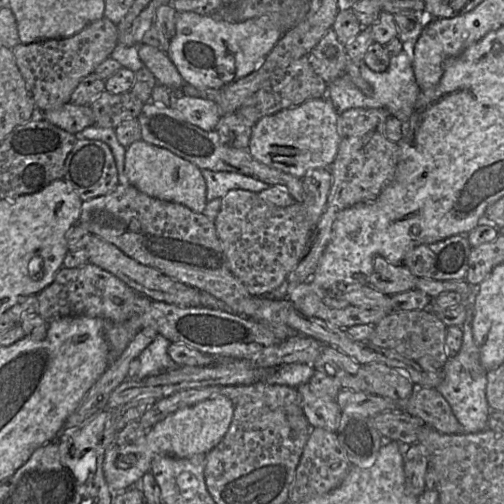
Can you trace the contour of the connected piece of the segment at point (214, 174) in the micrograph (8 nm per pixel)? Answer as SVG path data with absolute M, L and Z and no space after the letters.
M203 169L201 172L206 181L207 202L215 198L222 199L232 190L247 190L259 193L269 187L267 183L240 173L208 169Z

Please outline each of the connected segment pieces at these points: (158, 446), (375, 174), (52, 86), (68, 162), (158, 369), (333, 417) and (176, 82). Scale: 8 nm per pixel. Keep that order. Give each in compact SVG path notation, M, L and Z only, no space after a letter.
M219 395L167 416L146 431L145 436L133 445L120 447L115 443L111 444L106 449L103 460L103 474L110 490L119 493L138 486L143 475L149 473L151 463L157 455L184 459L209 453L227 433L234 409L235 405L230 399Z
M352 108L339 113L337 131L340 143L336 157L330 166L331 187L325 209L313 227L295 268L270 296L264 297L287 298L294 287L308 281L330 241L333 223L338 214L357 203L374 200L392 180L399 158L399 147L385 135L386 121L390 116L384 108Z
M103 17L79 33L60 39L48 39L29 44L19 43L11 51L39 113L69 103L71 94L80 81L94 73L96 67L110 58L118 44L117 26Z
M78 139L64 163L63 179L72 186L82 201L104 196L116 189L119 185L118 172L110 147L100 140Z
M157 335L155 340L139 355L140 368L136 375L143 382L149 376L158 375L177 369L179 366L168 355L171 343L163 336Z
M308 383L296 389L300 395L303 413L310 426L337 432L342 413L336 400L316 396Z
M137 45L141 61L153 73L157 83L170 91L180 91L185 81L167 54L150 45Z

